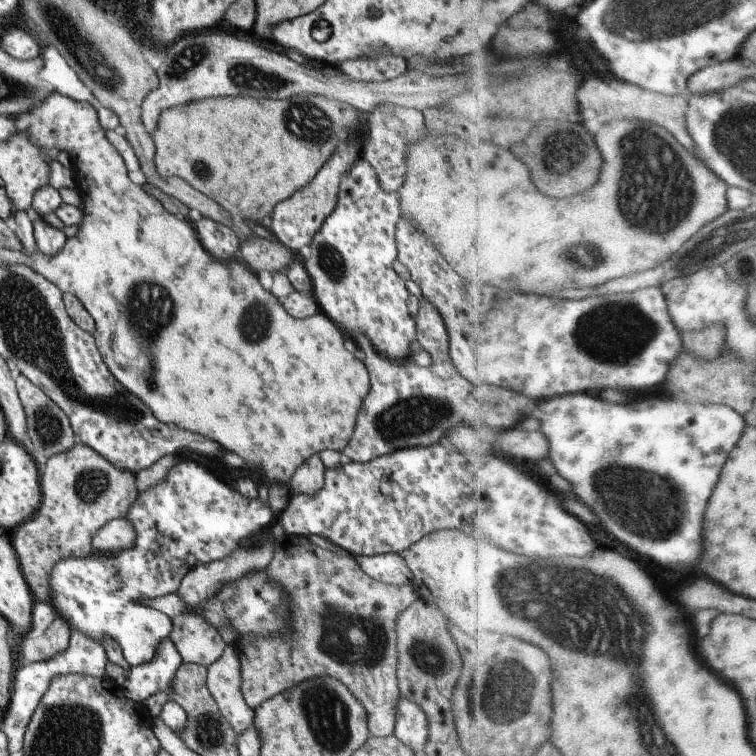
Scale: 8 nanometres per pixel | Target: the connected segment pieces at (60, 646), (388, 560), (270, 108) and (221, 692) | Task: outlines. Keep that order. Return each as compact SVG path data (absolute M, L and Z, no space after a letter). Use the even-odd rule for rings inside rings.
M56 614L52 624L43 633L23 636L20 646L23 665L48 660L67 649L71 628L62 615Z
M400 553L383 555L358 555L360 568L372 579L391 585L412 584L411 570Z
M310 94L292 96L286 100L254 100L248 96L198 100L171 106L160 112L151 134L155 144L154 160L161 177L180 176L196 190L208 194L208 198L224 206L230 214L240 212L248 218L247 221L261 223L260 220L268 216L278 202L290 198L294 190L308 184L326 164L336 146L360 131L360 126L365 127L366 121L367 115L348 103L330 102L324 96Z
M228 645L222 656L207 666L207 687L238 736L253 724L255 716L255 710L244 698L241 682L239 654Z

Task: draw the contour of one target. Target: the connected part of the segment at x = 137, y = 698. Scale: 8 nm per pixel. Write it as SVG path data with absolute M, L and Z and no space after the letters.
M163 638L158 643L152 660L130 667L130 674L122 683L125 695L134 702L142 703L152 694L166 690L173 681L175 670L182 663L171 638Z

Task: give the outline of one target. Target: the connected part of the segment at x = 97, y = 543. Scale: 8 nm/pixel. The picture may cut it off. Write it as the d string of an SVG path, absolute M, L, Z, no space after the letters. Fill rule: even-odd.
M126 517L114 519L94 535L91 550L93 553L110 556L122 552L123 549L133 549L136 535L137 532L130 519Z

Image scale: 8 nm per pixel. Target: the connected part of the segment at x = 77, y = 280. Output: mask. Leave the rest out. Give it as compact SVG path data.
M53 93L30 111L19 115L16 121L25 130L29 139L35 145L46 149L52 158L60 151L68 154L74 163L72 170L74 170L75 188L81 194L84 213L77 234L66 239L60 252L49 257L38 250L30 255L30 258L26 260L26 265L39 272L50 282L57 284L63 293L72 293L82 300L82 304L95 320L93 337L111 375L128 392L142 400L156 420L164 424L174 424L174 426L190 430L190 432L200 432L202 436L208 436L208 438L220 442L226 450L236 452L240 458L244 458L248 465L264 472L264 476L268 480L285 484L289 484L295 470L310 456L319 454L323 450L342 452L348 448L356 428L358 413L369 393L371 382L365 364L344 347L344 340L347 336L328 316L320 312L305 319L294 320L290 314L286 314L286 310L278 298L260 285L257 274L252 272L246 264L236 262L236 258L232 258L228 262L214 260L202 248L192 223L184 218L180 220L175 214L170 214L159 200L144 190L143 186L131 181L124 160L106 138L105 130L98 120L97 111L91 105L75 102L60 93Z

